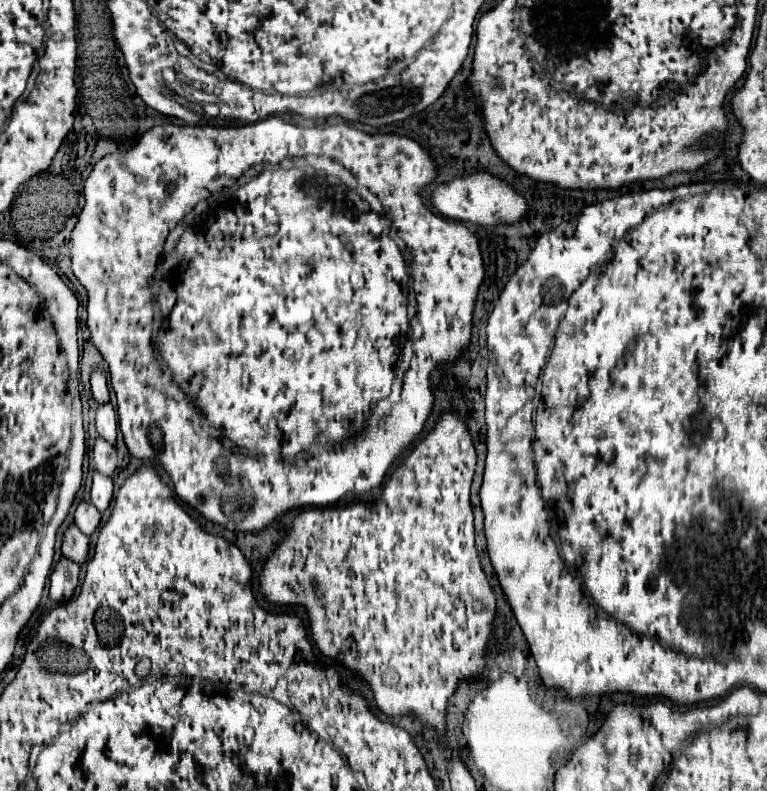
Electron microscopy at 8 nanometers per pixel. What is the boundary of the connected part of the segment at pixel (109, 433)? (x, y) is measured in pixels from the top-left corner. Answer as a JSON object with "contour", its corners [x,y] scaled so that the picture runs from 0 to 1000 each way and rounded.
{"contour":[[[134,509],[126,515],[126,547],[150,563],[153,555],[153,527],[145,509]]]}

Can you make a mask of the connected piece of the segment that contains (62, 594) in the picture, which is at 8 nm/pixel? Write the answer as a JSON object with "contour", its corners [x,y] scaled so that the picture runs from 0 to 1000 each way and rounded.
{"contour":[[[80,704],[64,729],[64,755],[74,762],[93,757],[103,735],[103,714]]]}

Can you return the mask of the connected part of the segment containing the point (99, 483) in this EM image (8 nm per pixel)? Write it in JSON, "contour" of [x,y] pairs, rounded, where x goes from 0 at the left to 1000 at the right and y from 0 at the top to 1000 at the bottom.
{"contour":[[[124,595],[121,598],[121,613],[119,613],[119,636],[129,643],[137,646],[145,636],[145,626],[147,626],[147,608],[145,603]]]}

